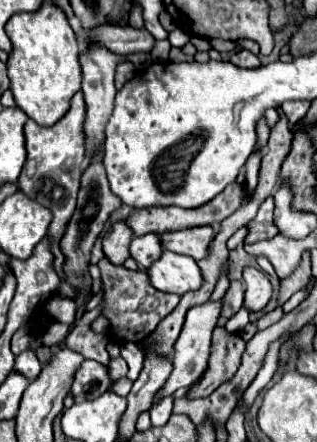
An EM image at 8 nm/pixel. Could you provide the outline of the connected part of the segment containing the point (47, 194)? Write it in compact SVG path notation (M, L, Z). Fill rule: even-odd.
M77 92L71 98L71 108L69 112L53 126L39 126L33 120L27 120L25 124L25 140L27 140L27 162L23 166L23 172L19 176L19 190L23 190L29 198L41 202L41 206L49 208L53 212L51 228L49 232L53 234L51 238L55 240L53 244L53 254L55 254L55 268L61 276L61 286L57 288L57 294L75 298L75 292L69 284L63 280L63 254L59 250L59 238L65 232L65 224L69 216L75 210L77 204L77 190L79 190L79 178L81 178L81 166L85 160L85 150L83 150L83 120L85 120L85 102L83 94Z

